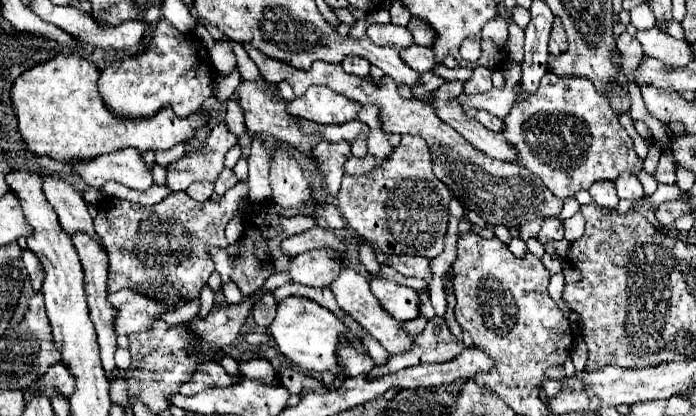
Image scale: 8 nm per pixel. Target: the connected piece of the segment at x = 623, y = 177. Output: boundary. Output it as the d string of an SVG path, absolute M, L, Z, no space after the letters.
M624 172L616 178L616 190L618 190L620 200L640 200L644 196L644 190L642 190L642 184L638 182L638 178L628 172Z

